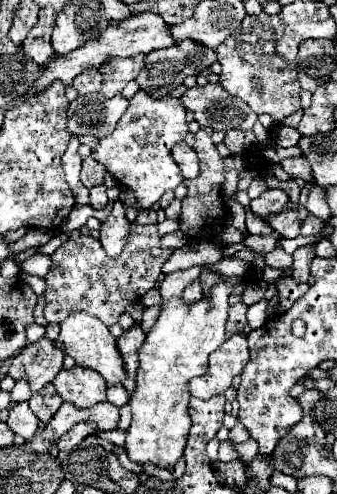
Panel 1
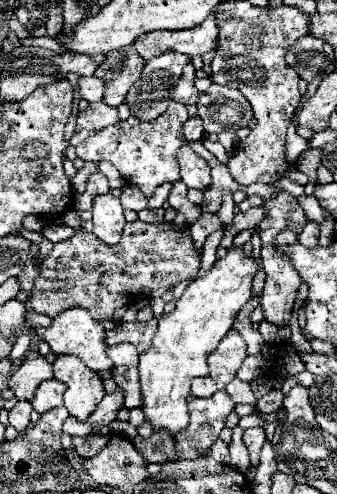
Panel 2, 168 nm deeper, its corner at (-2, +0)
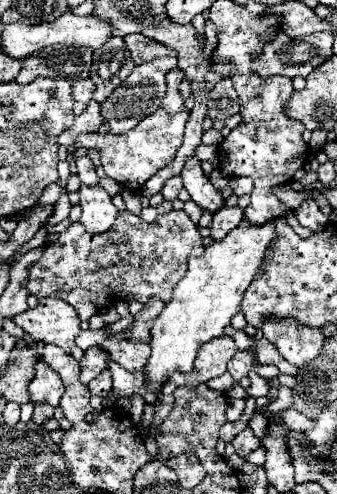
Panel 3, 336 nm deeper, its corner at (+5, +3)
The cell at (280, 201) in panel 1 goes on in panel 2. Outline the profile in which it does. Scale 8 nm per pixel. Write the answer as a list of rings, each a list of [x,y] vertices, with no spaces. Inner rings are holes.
[[[260,205],[260,207],[250,207],[246,213],[236,213],[236,217],[234,217],[234,225],[232,227],[228,227],[228,229],[224,229],[224,237],[222,237],[222,247],[226,247],[226,249],[230,249],[232,247],[232,239],[240,233],[240,231],[244,231],[244,229],[254,229],[262,219],[264,219],[264,215],[266,215],[266,209]]]

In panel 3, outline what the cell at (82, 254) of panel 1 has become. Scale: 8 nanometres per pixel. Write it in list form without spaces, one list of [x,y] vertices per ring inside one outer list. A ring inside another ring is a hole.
[[[127,210],[120,211],[111,230],[103,234],[89,234],[81,222],[69,224],[65,232],[59,234],[57,242],[45,246],[41,260],[31,268],[29,278],[29,294],[37,296],[39,300],[45,296],[61,298],[69,302],[81,320],[89,320],[93,314],[115,306],[117,300],[137,300],[145,302],[153,296],[169,302],[173,288],[181,276],[185,276],[185,264],[191,256],[201,256],[203,242],[197,226],[189,220],[189,216],[181,210],[171,210],[169,214],[157,216],[153,222],[146,222]]]

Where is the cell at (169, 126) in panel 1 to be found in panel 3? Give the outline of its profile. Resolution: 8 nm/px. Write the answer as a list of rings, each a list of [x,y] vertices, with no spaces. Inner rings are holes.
[[[173,68],[167,74],[167,94],[165,94],[161,106],[153,114],[149,114],[145,120],[141,120],[133,130],[119,134],[119,136],[113,136],[109,132],[107,134],[91,132],[87,136],[79,136],[75,146],[77,148],[81,148],[81,146],[97,148],[101,152],[103,170],[109,178],[117,180],[123,188],[141,190],[143,184],[155,172],[159,172],[163,166],[167,166],[175,158],[179,146],[183,144],[183,130],[189,120],[189,110],[185,106],[185,100],[179,94],[181,80],[183,80],[183,72],[179,68]]]

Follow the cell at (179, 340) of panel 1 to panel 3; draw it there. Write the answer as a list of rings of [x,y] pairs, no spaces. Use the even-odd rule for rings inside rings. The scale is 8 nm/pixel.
[[[243,218],[241,224],[223,240],[207,246],[203,256],[189,258],[185,276],[177,282],[173,298],[155,318],[151,328],[151,358],[145,366],[151,378],[149,390],[159,394],[175,370],[193,370],[193,360],[199,346],[223,334],[223,330],[229,326],[229,320],[241,310],[245,290],[263,272],[273,240],[277,240],[273,220],[263,226],[255,226]]]

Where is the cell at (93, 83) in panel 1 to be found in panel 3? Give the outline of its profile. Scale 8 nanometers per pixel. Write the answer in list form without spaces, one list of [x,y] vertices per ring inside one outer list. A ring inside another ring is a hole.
[[[75,80],[73,82],[73,98],[75,100],[89,104],[93,98],[93,92],[95,92],[95,84],[91,80]]]

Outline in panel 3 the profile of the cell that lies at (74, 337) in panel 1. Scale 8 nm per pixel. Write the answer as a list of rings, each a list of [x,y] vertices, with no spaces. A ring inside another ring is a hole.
[[[41,298],[35,308],[29,308],[13,318],[33,340],[61,346],[69,352],[79,336],[79,316],[71,304],[59,298]]]

